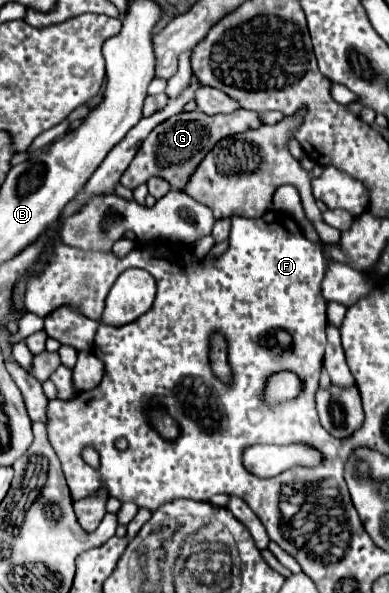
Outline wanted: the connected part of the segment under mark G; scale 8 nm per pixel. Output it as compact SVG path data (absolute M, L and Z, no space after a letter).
M199 110L195 112L181 112L171 116L171 120L165 120L163 124L155 126L151 130L151 134L143 140L143 144L139 146L133 162L129 164L129 168L123 172L121 176L121 184L129 190L135 190L137 186L145 184L149 178L159 176L163 180L167 180L171 184L171 188L185 188L189 176L193 176L195 168L201 164L203 156L207 156L207 152L211 152L211 148L233 134L245 132L245 130L253 130L263 126L261 118L257 116L257 112L251 110L235 110L231 114L203 114Z

